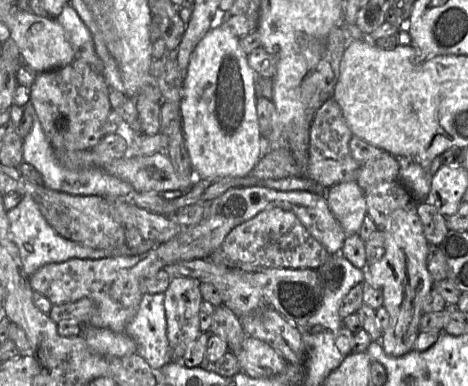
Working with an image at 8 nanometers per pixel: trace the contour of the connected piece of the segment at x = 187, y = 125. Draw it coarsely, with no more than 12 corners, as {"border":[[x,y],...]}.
{"border":[[215,24],[179,104],[197,178],[248,176],[264,152],[258,76]]}

